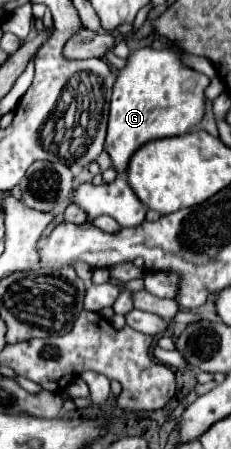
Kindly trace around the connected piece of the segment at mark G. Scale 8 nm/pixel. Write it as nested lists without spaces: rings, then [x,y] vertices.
[[[138,49],[128,57],[128,63],[118,71],[110,101],[108,133],[104,149],[110,155],[112,167],[126,173],[128,161],[136,149],[152,139],[176,137],[188,133],[204,115],[204,89],[210,79],[182,65],[172,49]]]

